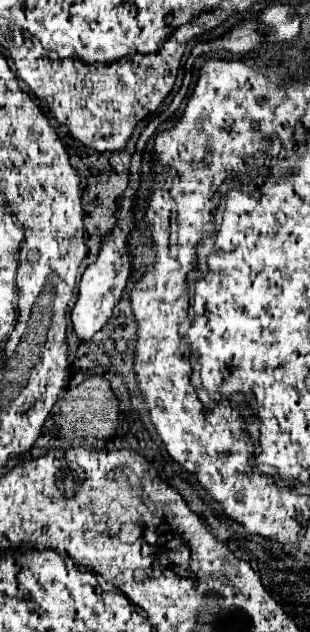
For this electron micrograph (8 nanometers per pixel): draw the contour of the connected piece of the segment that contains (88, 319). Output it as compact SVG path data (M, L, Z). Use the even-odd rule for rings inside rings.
M109 235L101 247L101 253L93 265L89 265L81 277L79 283L79 297L71 311L71 323L73 331L81 341L91 341L91 337L103 329L103 325L109 321L113 307L119 303L127 279L131 275L131 255L127 251L129 241L113 241L113 235Z

